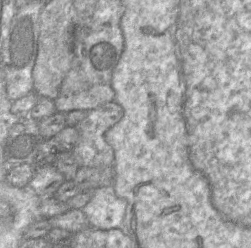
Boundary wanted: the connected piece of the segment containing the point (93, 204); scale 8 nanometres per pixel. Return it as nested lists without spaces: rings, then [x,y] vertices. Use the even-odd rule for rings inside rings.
[[[113,185],[96,188],[90,201],[81,209],[89,225],[100,230],[122,229],[127,201],[116,195]]]

